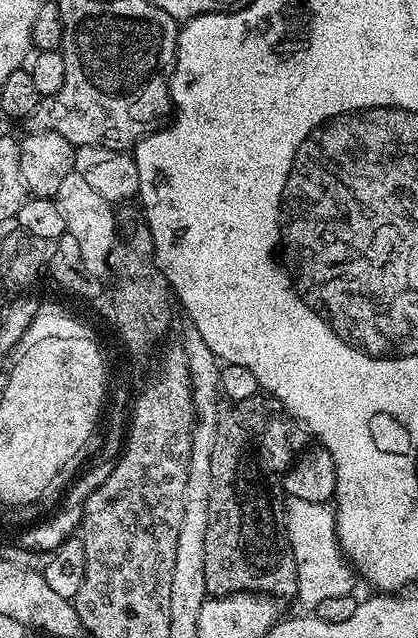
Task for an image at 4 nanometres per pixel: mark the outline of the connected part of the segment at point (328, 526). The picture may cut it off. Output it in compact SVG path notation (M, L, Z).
M287 497L282 503L282 522L284 532L288 534L288 544L294 553L294 565L298 569L298 589L295 598L300 599L301 608L315 609L321 601L330 597L342 597L353 594L352 579L354 571L347 559L344 550L340 548L338 533L336 532L336 513L328 503L318 501L302 501L299 497Z

